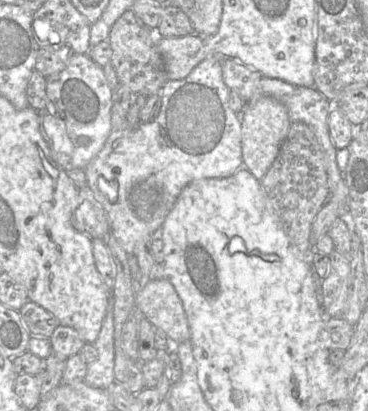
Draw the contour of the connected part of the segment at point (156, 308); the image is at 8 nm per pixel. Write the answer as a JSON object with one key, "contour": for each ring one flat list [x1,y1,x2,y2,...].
{"contour":[[147,279,135,296,136,309,175,343,190,339,188,320,175,288,168,279]]}

